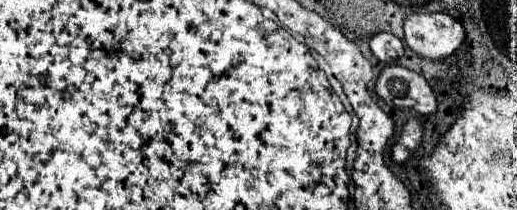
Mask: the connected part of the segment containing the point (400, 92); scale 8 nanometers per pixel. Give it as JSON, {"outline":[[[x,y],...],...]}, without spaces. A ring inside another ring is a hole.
{"outline":[[[386,65],[378,75],[374,91],[386,105],[392,105],[396,97],[412,97],[416,101],[414,111],[422,115],[436,111],[436,95],[426,79],[402,65]]]}

